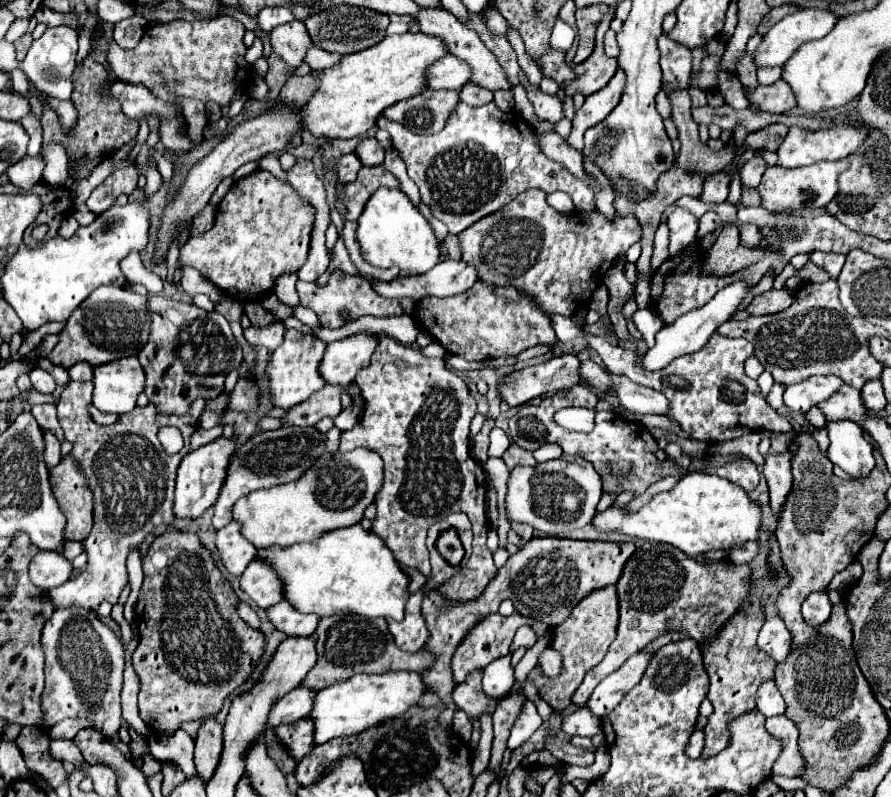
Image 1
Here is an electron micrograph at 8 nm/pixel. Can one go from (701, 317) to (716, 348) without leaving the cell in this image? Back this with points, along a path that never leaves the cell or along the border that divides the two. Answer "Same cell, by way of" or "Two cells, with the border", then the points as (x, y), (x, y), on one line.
Two cells, with the border (639, 361), (643, 369), (650, 372), (663, 370), (672, 360), (701, 350), (710, 341), (715, 331), (717, 331)

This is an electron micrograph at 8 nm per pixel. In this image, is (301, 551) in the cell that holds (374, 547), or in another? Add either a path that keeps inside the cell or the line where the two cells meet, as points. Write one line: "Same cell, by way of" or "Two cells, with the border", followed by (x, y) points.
Same cell, by way of (343, 548)

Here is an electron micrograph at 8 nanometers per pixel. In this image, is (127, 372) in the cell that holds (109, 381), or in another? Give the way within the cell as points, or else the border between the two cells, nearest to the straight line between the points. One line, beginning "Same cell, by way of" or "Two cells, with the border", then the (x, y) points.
Same cell, by way of (118, 380)

